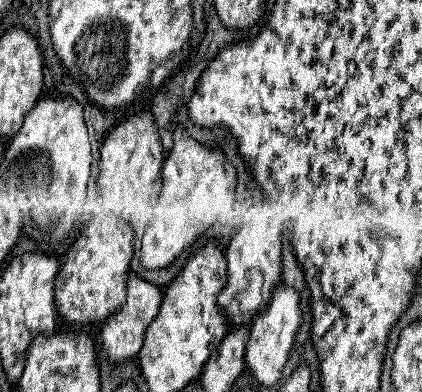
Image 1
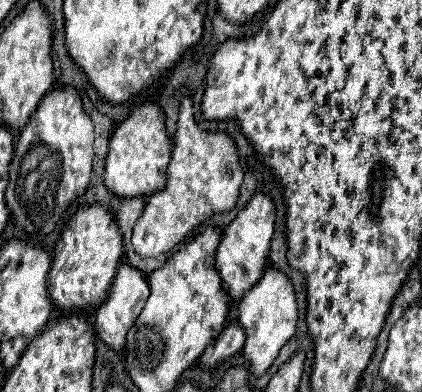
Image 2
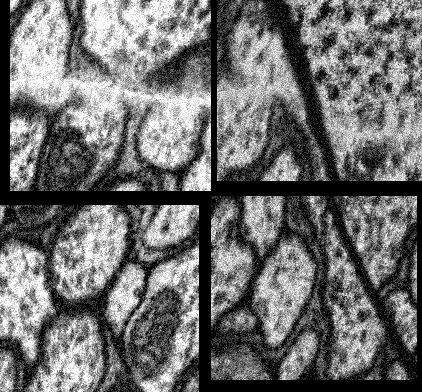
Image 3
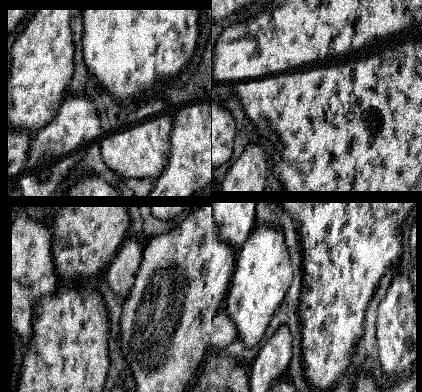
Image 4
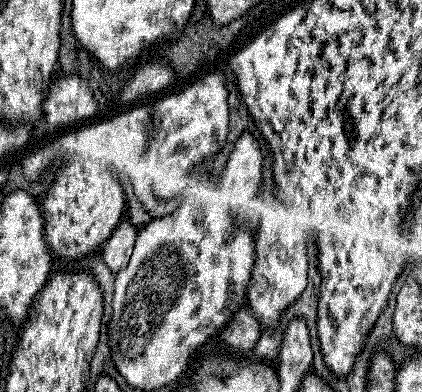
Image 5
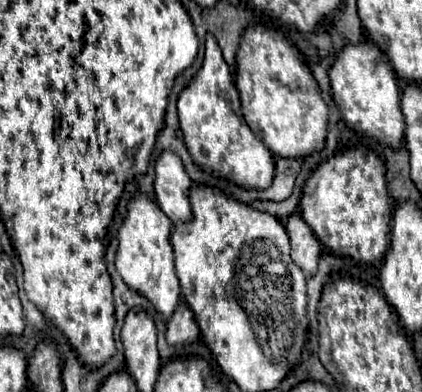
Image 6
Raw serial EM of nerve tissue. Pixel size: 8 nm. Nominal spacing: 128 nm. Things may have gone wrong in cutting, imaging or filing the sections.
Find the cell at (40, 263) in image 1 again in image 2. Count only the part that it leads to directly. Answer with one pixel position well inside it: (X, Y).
(12, 302)

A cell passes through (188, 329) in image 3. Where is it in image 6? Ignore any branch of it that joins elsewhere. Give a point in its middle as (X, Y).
(232, 262)

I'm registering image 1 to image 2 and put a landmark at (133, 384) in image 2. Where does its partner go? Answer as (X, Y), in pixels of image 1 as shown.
(141, 384)

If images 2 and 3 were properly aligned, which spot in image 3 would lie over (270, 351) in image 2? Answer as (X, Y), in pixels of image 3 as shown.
(284, 335)

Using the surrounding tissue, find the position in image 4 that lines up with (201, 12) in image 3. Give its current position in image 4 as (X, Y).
(187, 48)

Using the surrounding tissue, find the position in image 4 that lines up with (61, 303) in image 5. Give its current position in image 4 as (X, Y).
(67, 310)

